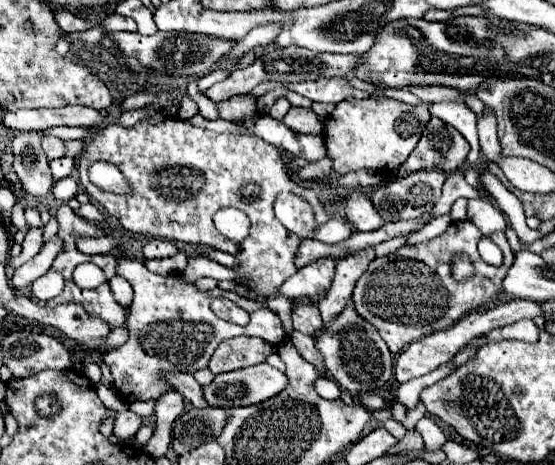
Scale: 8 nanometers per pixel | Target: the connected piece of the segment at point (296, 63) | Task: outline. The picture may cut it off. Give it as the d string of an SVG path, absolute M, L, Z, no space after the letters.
M286 47L286 49L270 49L260 59L256 59L248 69L234 69L230 77L222 83L212 85L204 91L210 101L224 101L234 95L250 93L262 81L282 81L282 83L300 83L308 79L320 77L334 77L334 75L350 75L350 71L358 65L360 55L332 55L332 53L318 53L304 47Z

